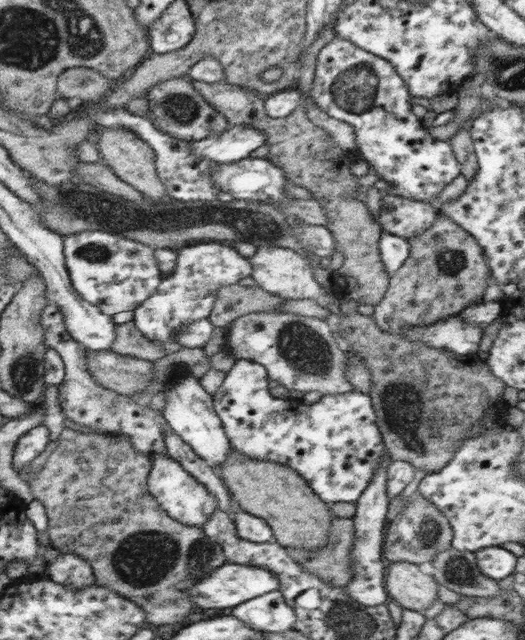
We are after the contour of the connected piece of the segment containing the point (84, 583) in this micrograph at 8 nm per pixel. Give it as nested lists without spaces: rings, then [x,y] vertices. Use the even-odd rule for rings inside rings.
[[[59,553],[59,557],[47,566],[46,573],[58,583],[74,588],[88,588],[98,583],[93,566],[77,553]]]

